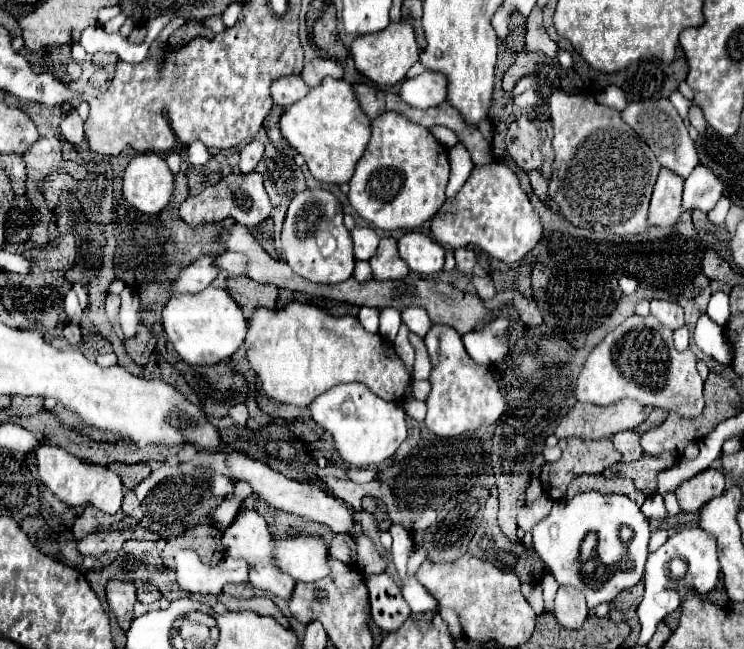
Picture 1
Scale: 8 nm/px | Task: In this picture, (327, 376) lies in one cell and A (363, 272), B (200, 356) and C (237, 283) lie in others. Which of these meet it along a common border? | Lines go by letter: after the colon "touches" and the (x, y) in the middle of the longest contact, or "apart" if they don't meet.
A: apart
B: touches (246, 331)
C: touches (262, 307)

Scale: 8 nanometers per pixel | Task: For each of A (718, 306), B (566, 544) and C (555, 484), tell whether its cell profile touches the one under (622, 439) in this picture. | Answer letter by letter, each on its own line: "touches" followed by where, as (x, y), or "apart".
A: apart
B: apart
C: touches (616, 449)

